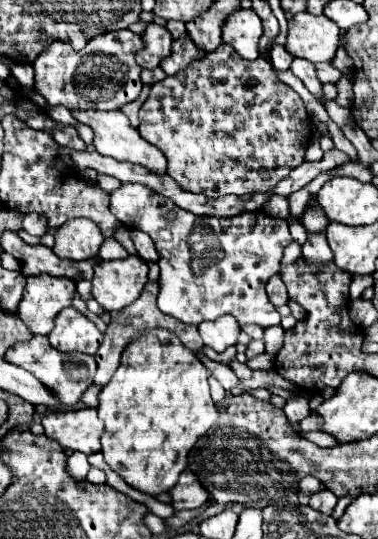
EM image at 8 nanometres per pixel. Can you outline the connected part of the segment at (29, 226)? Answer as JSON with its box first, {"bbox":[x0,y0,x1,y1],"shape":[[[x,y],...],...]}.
{"bbox":[23,215,47,237],"shape":[[[25,215],[23,219],[23,229],[29,233],[29,235],[35,235],[35,237],[43,237],[47,233],[47,221],[45,217],[41,215]]]}

